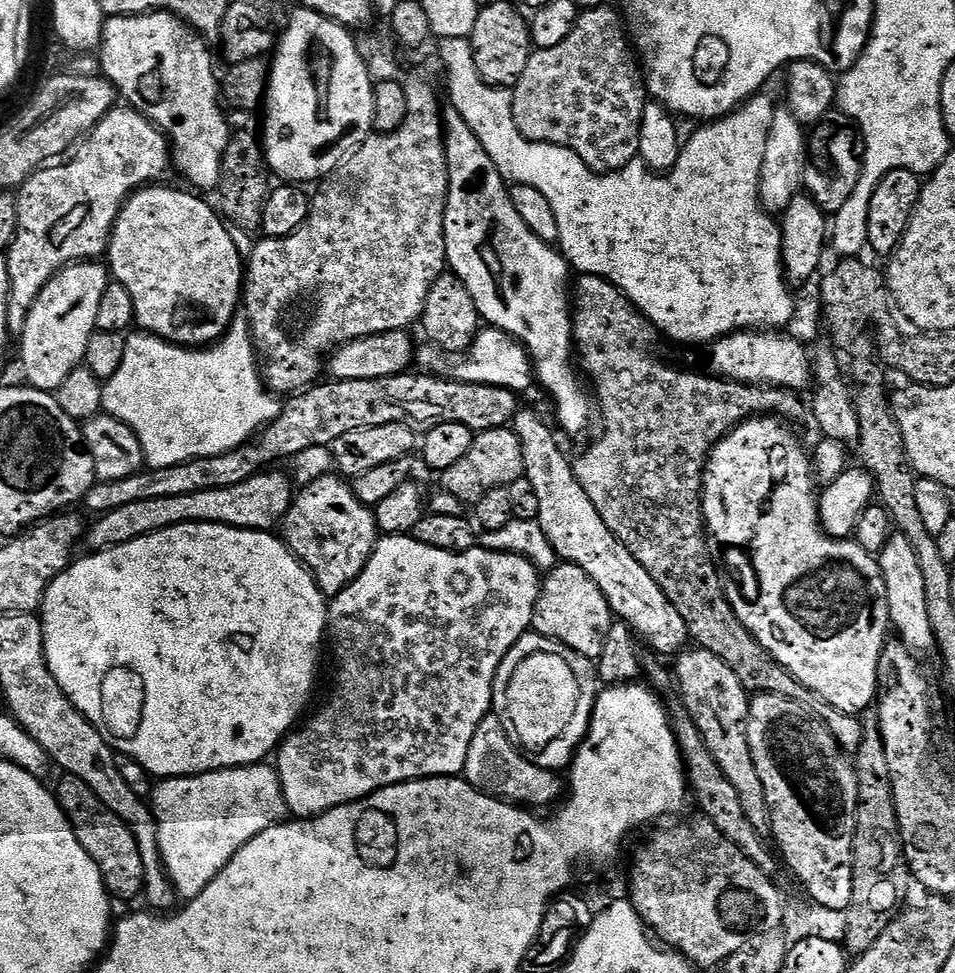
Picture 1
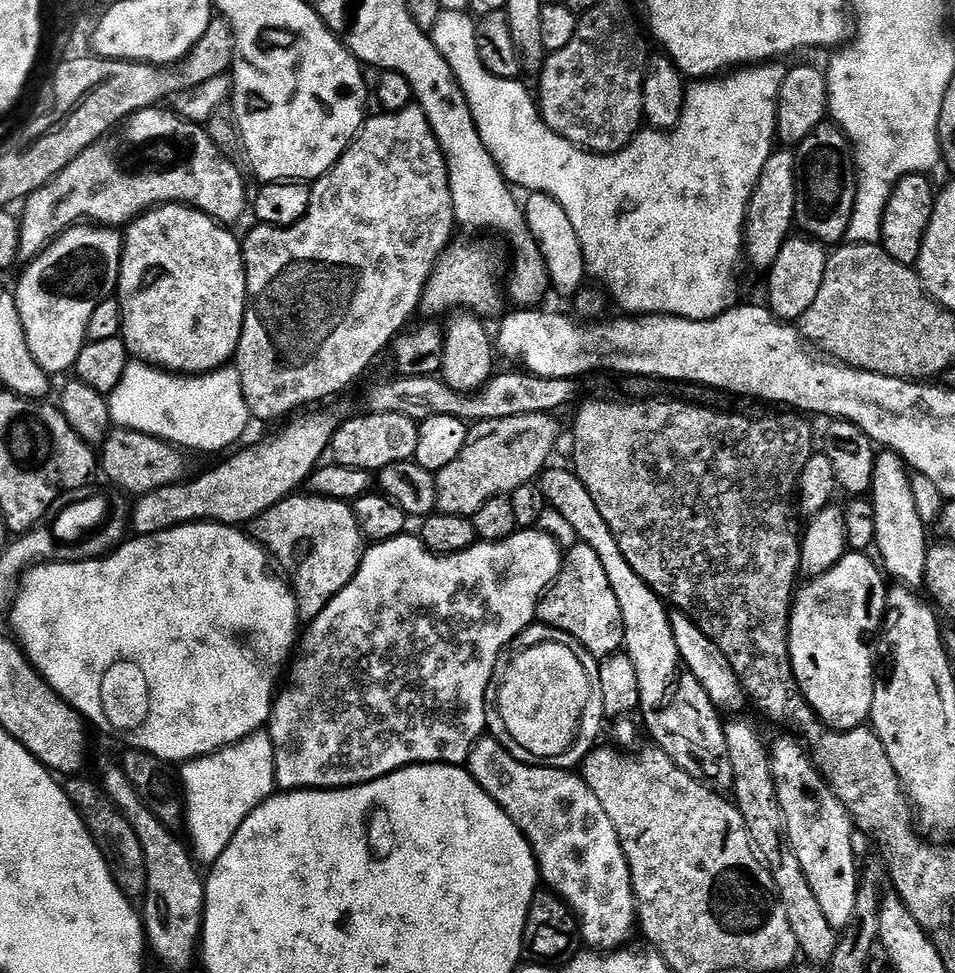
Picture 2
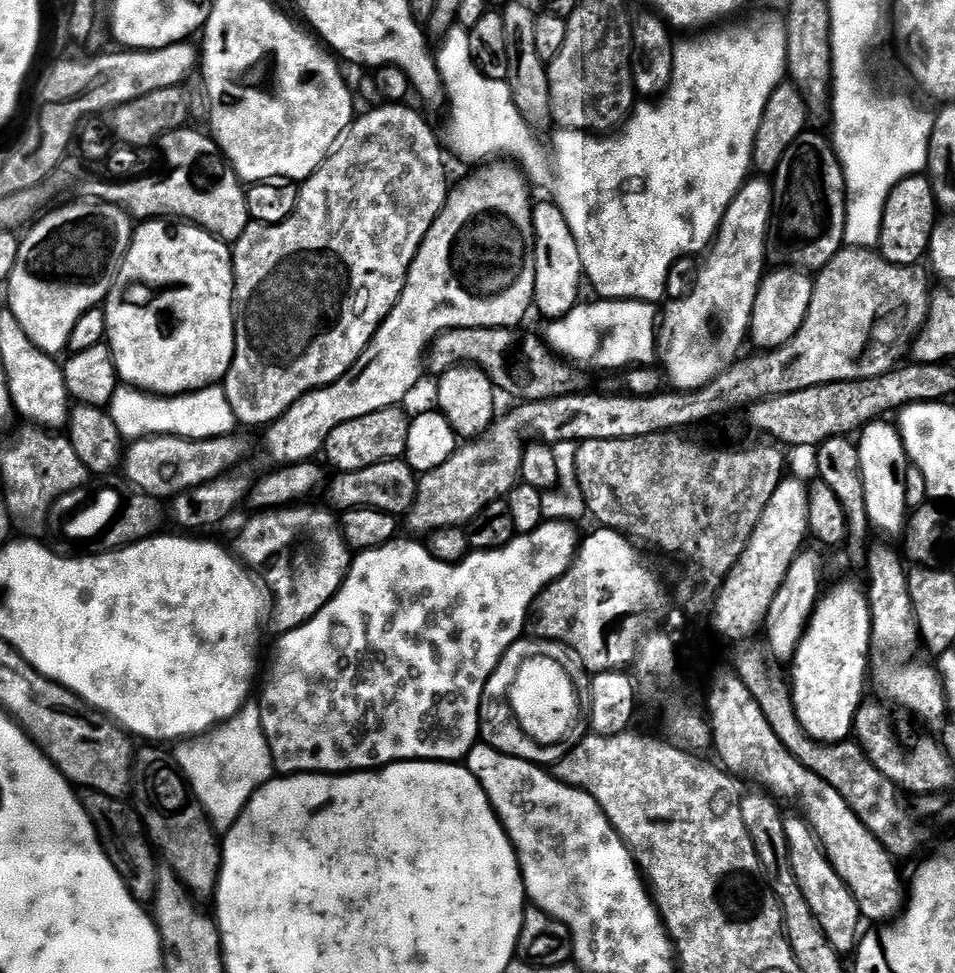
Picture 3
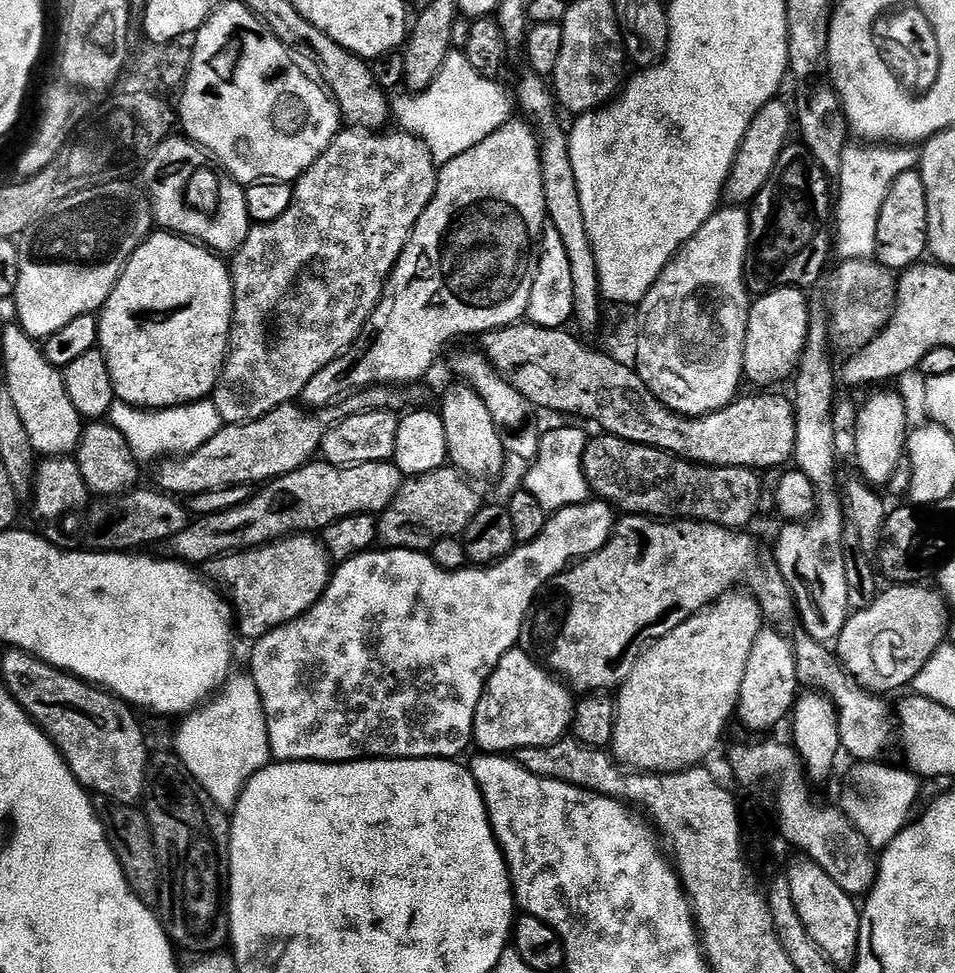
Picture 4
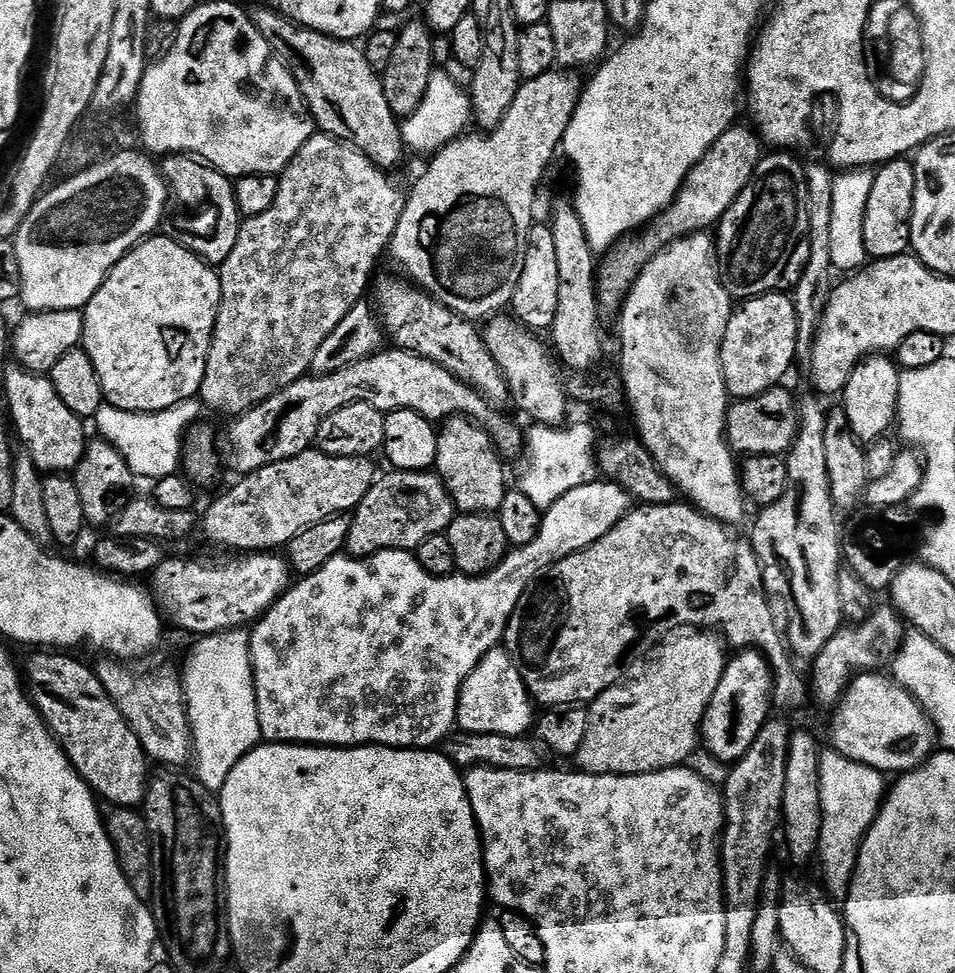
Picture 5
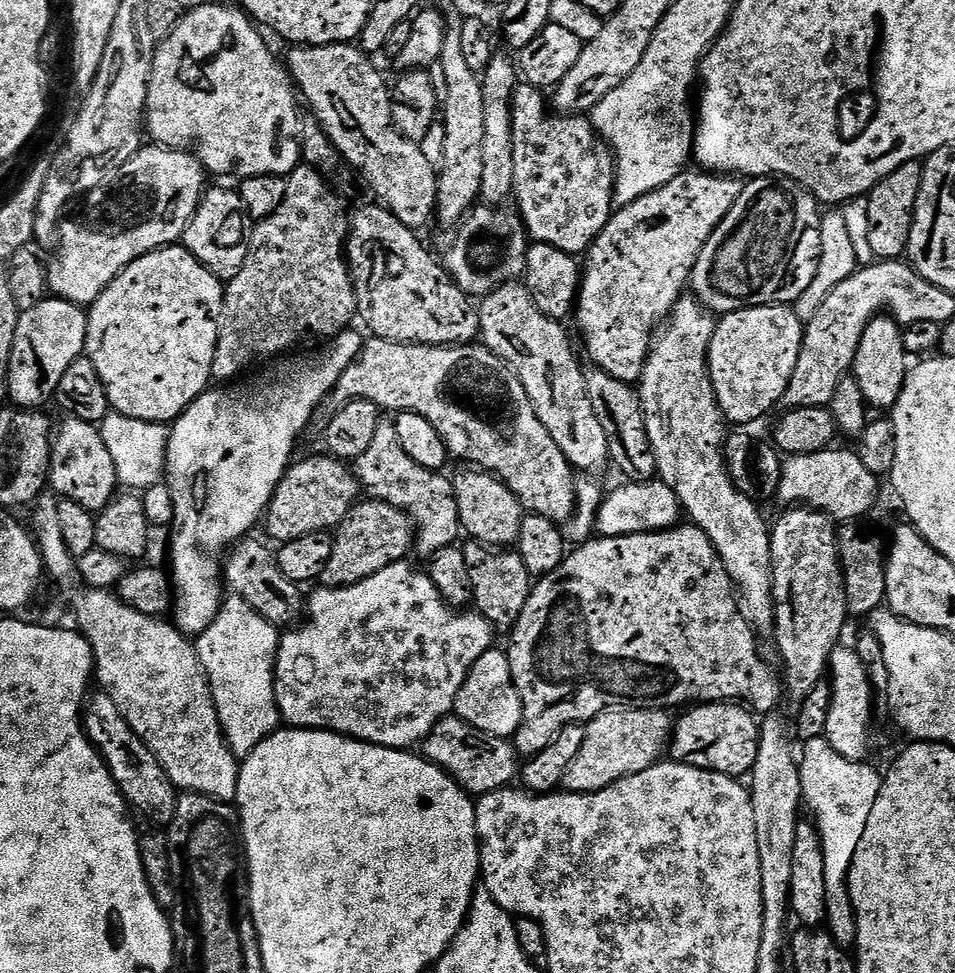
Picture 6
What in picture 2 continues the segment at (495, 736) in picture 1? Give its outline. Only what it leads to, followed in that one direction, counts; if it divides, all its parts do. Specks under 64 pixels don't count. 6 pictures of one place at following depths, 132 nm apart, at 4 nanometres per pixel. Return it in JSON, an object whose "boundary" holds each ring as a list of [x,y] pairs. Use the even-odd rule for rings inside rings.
{"boundary":[[[491,738],[477,740],[466,761],[466,767],[472,776],[506,810],[506,814],[522,830],[522,834],[532,845],[532,853],[540,869],[543,883],[556,895],[567,900],[568,907],[576,913],[580,922],[580,934],[583,943],[592,950],[616,950],[637,923],[636,899],[632,894],[630,868],[626,862],[626,854],[618,842],[618,834],[614,830],[614,822],[606,810],[602,810],[602,802],[586,786],[583,775],[567,768],[536,768],[533,764],[518,762],[500,743]]]}

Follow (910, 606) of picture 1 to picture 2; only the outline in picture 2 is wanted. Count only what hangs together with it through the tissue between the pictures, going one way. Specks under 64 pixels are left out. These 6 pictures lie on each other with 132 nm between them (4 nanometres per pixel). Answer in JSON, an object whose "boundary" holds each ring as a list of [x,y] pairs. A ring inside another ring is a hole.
{"boundary":[[[891,450],[881,451],[876,457],[875,470],[872,475],[870,501],[875,512],[874,546],[882,556],[882,558],[880,557],[880,562],[885,573],[889,577],[894,576],[898,579],[896,581],[902,583],[905,587],[916,588],[914,586],[923,587],[925,585],[926,554],[928,553],[930,542],[926,540],[926,528],[916,508],[916,498],[910,486],[909,477],[911,478],[911,475],[907,465],[896,452]]]}

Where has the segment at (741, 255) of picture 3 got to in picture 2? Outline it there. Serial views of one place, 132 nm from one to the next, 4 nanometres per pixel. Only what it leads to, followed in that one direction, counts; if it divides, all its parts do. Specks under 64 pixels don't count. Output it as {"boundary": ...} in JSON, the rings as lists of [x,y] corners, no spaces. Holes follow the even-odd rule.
{"boundary":[[[776,150],[758,178],[758,186],[748,203],[748,223],[746,225],[746,256],[752,259],[756,268],[771,269],[784,243],[793,235],[796,220],[796,158],[791,151]]]}

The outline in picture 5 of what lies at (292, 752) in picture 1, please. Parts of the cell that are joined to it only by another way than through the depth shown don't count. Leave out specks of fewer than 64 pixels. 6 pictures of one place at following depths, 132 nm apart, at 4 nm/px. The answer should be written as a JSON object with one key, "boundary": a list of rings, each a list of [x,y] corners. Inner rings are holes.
{"boundary":[[[589,482],[574,490],[570,490],[553,508],[547,509],[546,515],[542,520],[542,528],[546,533],[546,540],[548,536],[548,556],[552,559],[552,562],[559,562],[565,556],[571,556],[574,552],[583,552],[591,544],[598,543],[603,536],[620,527],[621,521],[628,515],[630,511],[630,497],[628,493],[611,482],[603,482],[604,484],[596,483]],[[380,550],[372,555],[376,556],[370,557],[369,560],[351,560],[348,554],[334,557],[330,562],[326,562],[326,566],[305,575],[300,585],[297,583],[285,592],[280,597],[280,602],[273,604],[267,616],[255,625],[257,640],[255,636],[252,644],[252,663],[256,669],[257,696],[261,713],[260,728],[265,741],[278,744],[311,744],[326,748],[379,746],[432,750],[440,746],[436,744],[443,745],[453,735],[452,727],[454,729],[457,727],[464,684],[471,679],[476,668],[487,656],[505,643],[503,640],[508,632],[508,623],[511,622],[512,615],[519,610],[528,587],[535,582],[536,575],[540,572],[538,565],[528,564],[513,576],[500,576],[501,574],[435,576],[433,572],[427,572],[411,552]]]}

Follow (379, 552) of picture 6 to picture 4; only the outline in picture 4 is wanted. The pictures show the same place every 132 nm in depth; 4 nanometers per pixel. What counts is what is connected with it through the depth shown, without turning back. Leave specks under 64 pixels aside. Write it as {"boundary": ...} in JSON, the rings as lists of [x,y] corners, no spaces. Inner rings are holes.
{"boundary":[[[445,466],[427,472],[425,476],[409,479],[400,495],[379,517],[378,526],[383,539],[385,536],[393,548],[427,553],[440,540],[459,537],[482,507],[482,499],[467,479],[469,477],[455,466]]]}

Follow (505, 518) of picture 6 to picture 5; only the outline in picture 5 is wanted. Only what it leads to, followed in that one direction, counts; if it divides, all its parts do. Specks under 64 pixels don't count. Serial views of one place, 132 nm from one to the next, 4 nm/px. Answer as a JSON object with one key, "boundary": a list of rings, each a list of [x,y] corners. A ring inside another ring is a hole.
{"boundary":[[[456,418],[443,427],[438,432],[438,458],[434,468],[447,486],[457,509],[464,514],[499,513],[508,500],[510,486],[492,435],[471,418]]]}

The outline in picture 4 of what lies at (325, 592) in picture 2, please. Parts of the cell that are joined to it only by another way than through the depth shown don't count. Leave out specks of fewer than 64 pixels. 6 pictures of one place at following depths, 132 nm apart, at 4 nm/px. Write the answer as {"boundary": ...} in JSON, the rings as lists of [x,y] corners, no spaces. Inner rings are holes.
{"boundary":[[[293,534],[285,536],[283,540],[273,540],[270,544],[263,544],[261,548],[250,548],[242,552],[233,552],[221,556],[215,561],[216,572],[236,591],[236,608],[242,612],[241,631],[249,636],[252,642],[261,636],[270,634],[274,629],[288,624],[300,616],[306,615],[324,597],[334,573],[333,557],[329,549],[312,534]]]}

